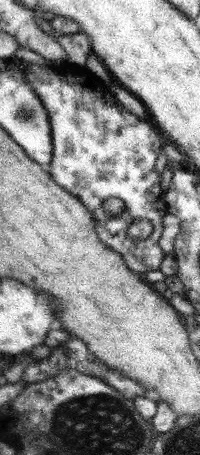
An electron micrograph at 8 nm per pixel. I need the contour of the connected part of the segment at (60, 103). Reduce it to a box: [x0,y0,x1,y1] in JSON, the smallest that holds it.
[21,62,167,275]

